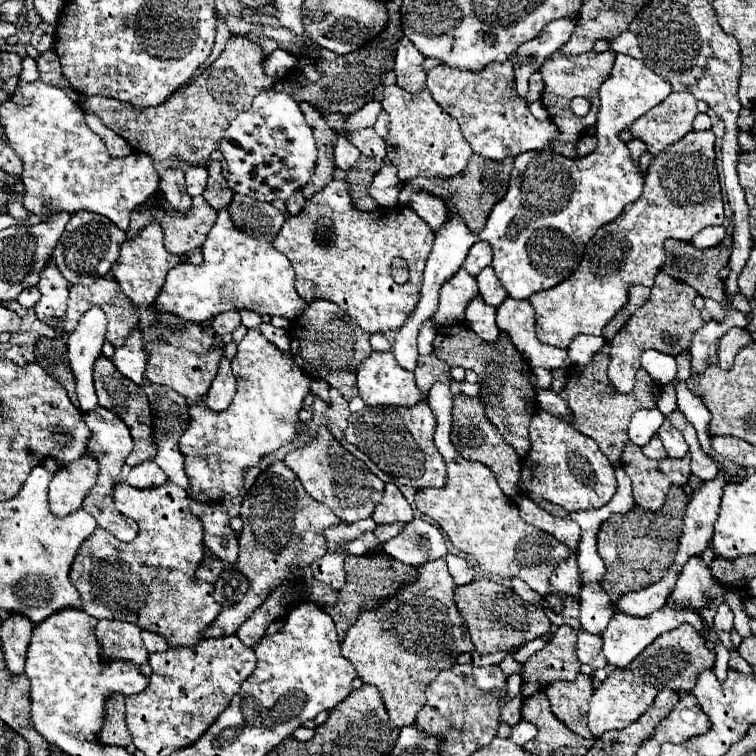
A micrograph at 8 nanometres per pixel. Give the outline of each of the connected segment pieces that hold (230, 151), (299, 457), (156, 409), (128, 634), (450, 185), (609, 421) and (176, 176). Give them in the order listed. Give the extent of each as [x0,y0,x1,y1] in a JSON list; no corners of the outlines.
[[220,89,316,201],[284,425,384,521],[142,385,190,493],[96,619,148,667],[398,153,514,233],[560,343,662,463],[160,169,192,213]]

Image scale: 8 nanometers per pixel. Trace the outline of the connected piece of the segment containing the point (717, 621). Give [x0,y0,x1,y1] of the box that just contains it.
[714,605,734,631]

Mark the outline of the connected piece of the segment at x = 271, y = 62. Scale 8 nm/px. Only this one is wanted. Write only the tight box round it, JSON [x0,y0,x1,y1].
[262,49,298,81]

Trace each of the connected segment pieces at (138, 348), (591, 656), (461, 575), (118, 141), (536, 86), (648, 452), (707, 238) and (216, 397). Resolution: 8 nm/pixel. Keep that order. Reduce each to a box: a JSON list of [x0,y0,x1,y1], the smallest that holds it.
[[112,331,146,385],[576,631,608,669],[446,555,476,585],[86,115,134,157],[530,71,544,101],[642,434,666,459],[692,227,726,249],[204,357,236,411]]

